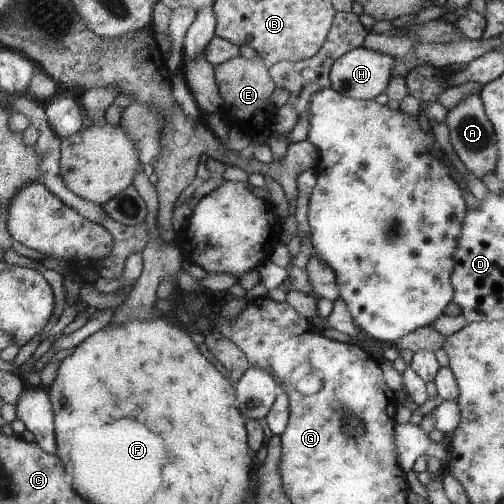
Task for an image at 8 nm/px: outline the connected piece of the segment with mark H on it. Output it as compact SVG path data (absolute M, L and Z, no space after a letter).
M361 46L338 58L331 70L332 87L356 99L373 100L389 88L399 58Z

